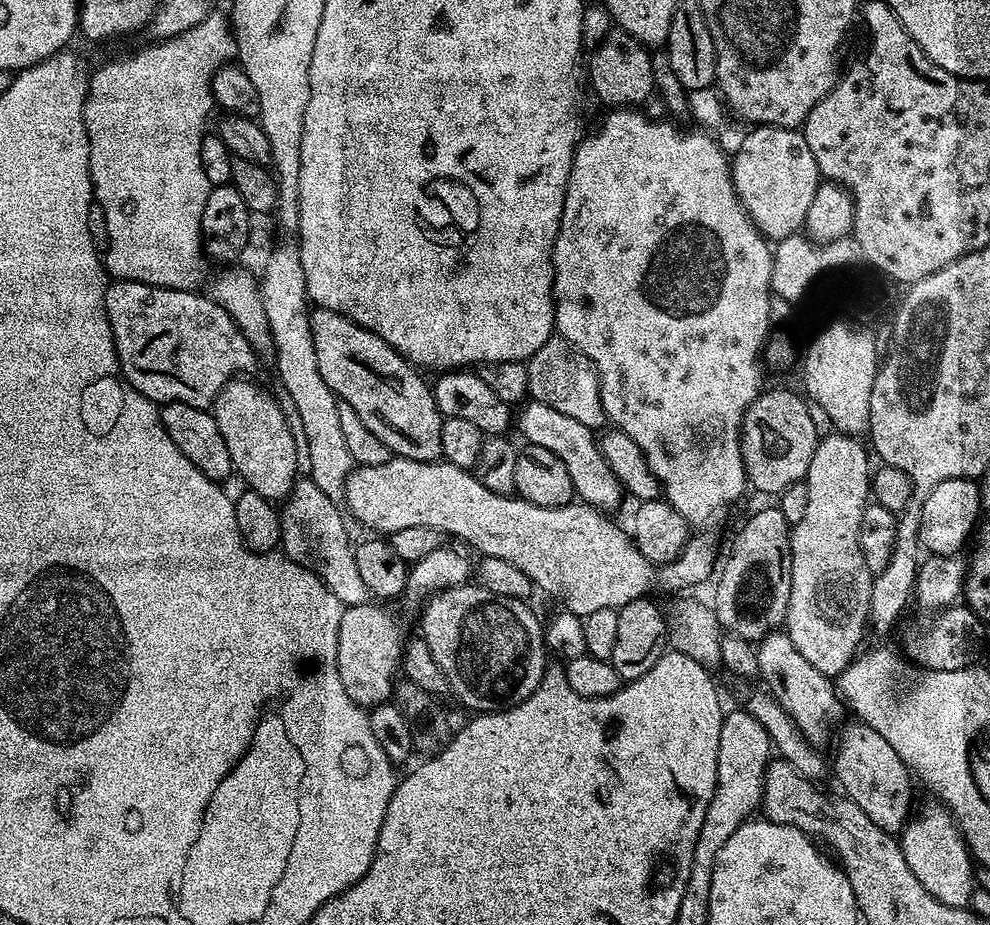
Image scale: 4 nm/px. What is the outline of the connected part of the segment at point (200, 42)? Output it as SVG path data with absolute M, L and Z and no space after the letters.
M214 10L198 26L190 26L186 30L172 36L168 40L156 40L149 48L140 48L133 56L124 56L121 60L112 60L100 69L91 73L84 107L84 125L90 142L90 174L92 175L92 190L94 200L102 208L106 216L106 230L109 232L109 248L103 253L102 259L109 277L117 280L133 280L143 284L153 284L159 288L184 288L187 285L188 275L196 268L196 259L202 256L202 237L200 223L202 210L206 210L206 198L210 185L206 174L202 170L202 142L206 135L204 119L214 109L212 98L212 79L218 68L223 68L225 63L236 56L236 38L232 35L232 25L229 17Z

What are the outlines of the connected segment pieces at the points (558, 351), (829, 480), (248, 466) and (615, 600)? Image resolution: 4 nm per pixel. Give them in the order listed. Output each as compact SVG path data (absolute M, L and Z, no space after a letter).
M553 334L526 363L528 390L533 399L577 419L587 428L598 430L605 425L607 416L601 402L596 365L563 336Z
M833 431L831 436L821 439L814 450L814 458L810 458L810 470L806 477L806 483L810 490L810 503L806 505L806 515L802 518L802 522L798 522L791 529L792 538L792 589L790 590L790 606L788 607L788 619L786 621L786 631L790 642L794 642L794 647L798 650L798 654L802 654L802 658L806 658L806 662L810 662L810 666L814 666L814 670L818 670L823 676L835 678L839 676L842 670L846 670L846 666L852 663L861 651L860 639L864 636L864 628L869 627L870 617L870 598L872 597L872 581L874 573L866 566L866 562L862 558L862 550L860 549L860 527L862 526L862 514L864 508L870 503L870 467L868 468L868 456L870 452L867 447L860 445L861 441L857 437L849 436L843 432Z
M237 378L231 380L221 390L210 411L212 417L218 422L218 430L222 433L222 438L226 441L226 450L230 450L235 475L237 477L240 475L248 483L245 485L262 498L273 502L287 500L298 479L296 471L299 468L301 471L302 468L302 452L298 447L297 433L293 425L282 414L280 405L276 403L275 395L268 393L267 396L258 385L251 384L248 378Z
M397 456L386 461L382 466L359 466L353 467L351 475L344 487L345 503L352 510L351 515L359 520L365 529L377 528L377 533L391 534L398 530L407 530L410 526L430 526L434 530L438 530L441 534L448 532L452 536L457 536L460 540L465 540L472 548L477 548L480 556L493 556L494 558L506 558L506 562L514 562L514 566L518 566L518 570L522 570L522 574L526 574L526 578L530 578L533 585L537 589L540 588L544 592L549 592L556 600L561 600L563 607L569 612L573 612L581 618L594 614L594 610L606 610L614 608L619 610L622 606L626 606L631 600L641 599L645 595L644 592L652 584L652 572L654 566L649 560L639 552L632 543L629 533L624 532L612 520L603 520L601 509L593 508L591 504L583 502L573 502L565 504L562 508L547 508L546 506L534 506L530 502L517 498L515 495L503 496L502 494L494 494L494 490L486 490L486 486L482 486L482 482L478 482L478 478L469 469L459 468L453 464L445 462L443 459L438 460L407 460L401 456Z

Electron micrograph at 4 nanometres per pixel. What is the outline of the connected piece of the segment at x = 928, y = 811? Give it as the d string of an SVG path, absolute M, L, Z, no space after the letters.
M939 802L928 804L918 812L909 819L898 836L906 866L914 870L914 878L918 878L928 893L938 898L938 902L951 908L968 908L974 891L974 857L960 832L960 825Z

